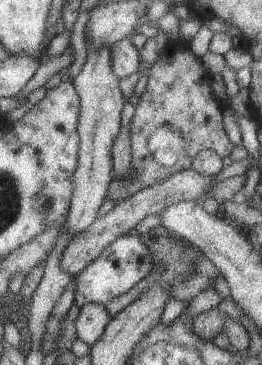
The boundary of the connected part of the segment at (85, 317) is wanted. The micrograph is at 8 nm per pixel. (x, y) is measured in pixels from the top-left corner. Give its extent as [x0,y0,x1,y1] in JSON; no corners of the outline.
[74,303,111,346]

